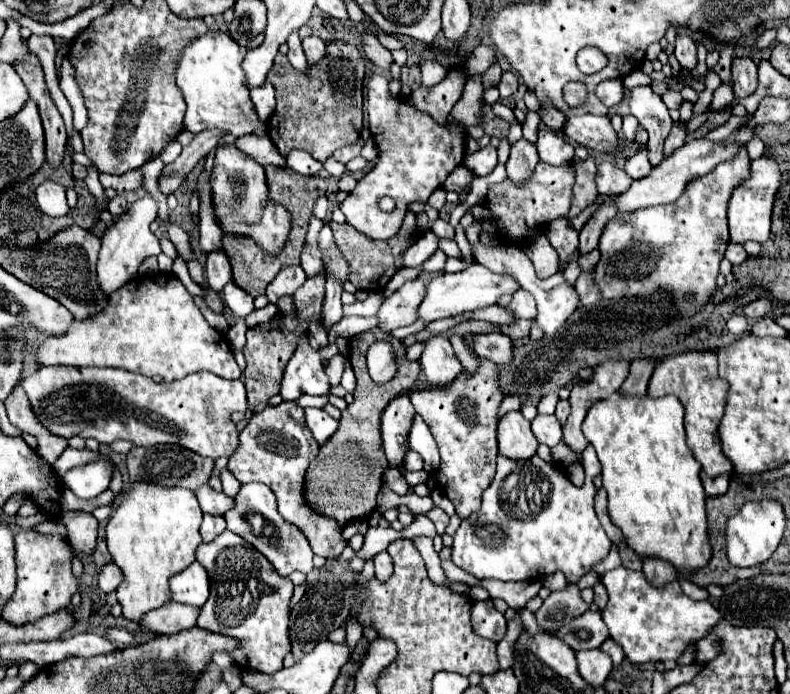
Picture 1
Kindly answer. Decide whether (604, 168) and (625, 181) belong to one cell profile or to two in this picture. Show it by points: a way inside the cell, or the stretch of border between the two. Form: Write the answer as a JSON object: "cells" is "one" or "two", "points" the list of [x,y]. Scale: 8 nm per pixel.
{"cells":"one","points":[[615,176]]}

